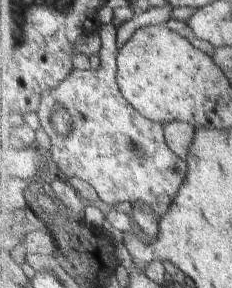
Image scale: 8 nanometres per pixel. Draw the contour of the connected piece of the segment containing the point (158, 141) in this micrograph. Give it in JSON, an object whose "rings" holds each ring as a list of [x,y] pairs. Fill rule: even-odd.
{"rings":[[[110,23],[103,24],[99,29],[99,36],[101,41],[100,67],[90,70],[72,70],[62,82],[59,82],[58,86],[55,86],[55,89],[43,94],[42,104],[32,120],[37,120],[51,138],[52,148],[49,154],[52,155],[54,161],[53,169],[58,170],[62,176],[75,177],[75,181],[81,178],[88,182],[96,190],[98,197],[110,206],[117,205],[121,201],[129,201],[132,205],[143,201],[151,205],[159,217],[163,217],[173,208],[178,191],[185,183],[188,163],[168,145],[164,124],[147,119],[123,95],[118,82],[117,27]],[[59,109],[64,109],[69,119],[73,121],[73,129],[66,136],[63,133],[69,125],[57,127],[55,123]]]}

